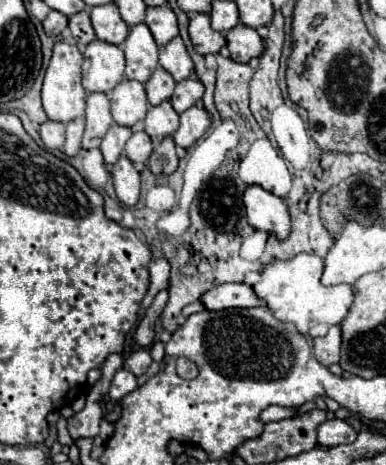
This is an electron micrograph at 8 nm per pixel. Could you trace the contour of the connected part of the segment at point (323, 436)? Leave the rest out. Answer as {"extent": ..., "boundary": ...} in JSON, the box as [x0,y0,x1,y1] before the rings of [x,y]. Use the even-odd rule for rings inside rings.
{"extent":[318,418,358,446],"boundary":[[[332,418],[326,420],[320,428],[318,428],[318,444],[320,446],[340,446],[340,444],[350,444],[352,440],[356,440],[358,432],[344,420]]]}

